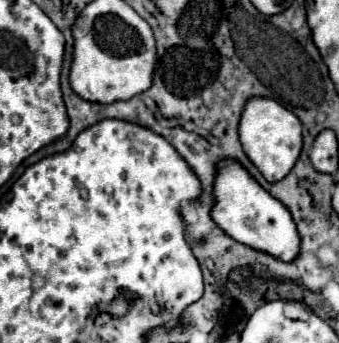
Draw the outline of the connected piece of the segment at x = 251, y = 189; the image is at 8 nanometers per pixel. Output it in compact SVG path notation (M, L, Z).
M221 163L221 167L217 167L217 179L213 179L213 199L217 199L217 203L213 205L211 217L229 237L233 237L235 241L245 243L253 249L275 255L281 261L291 261L291 259L297 257L297 253L299 253L299 235L297 235L297 227L295 227L287 207L281 201L277 201L275 197L271 197L249 175L249 171L245 171L245 167L241 167L241 163Z

